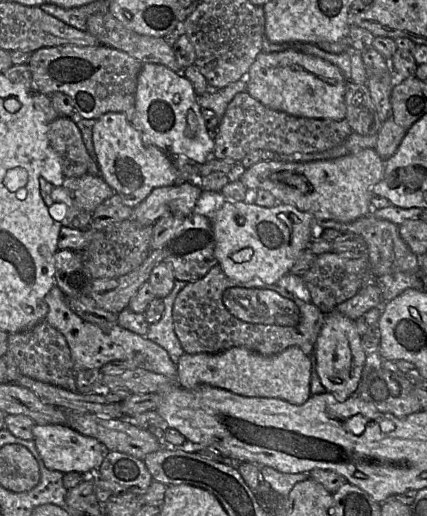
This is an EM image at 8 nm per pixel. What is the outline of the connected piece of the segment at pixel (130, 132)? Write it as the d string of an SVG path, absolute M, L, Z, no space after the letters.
M108 112L99 117L93 126L92 138L99 175L124 205L135 208L154 189L179 183L179 171L171 155L146 144L123 113Z

